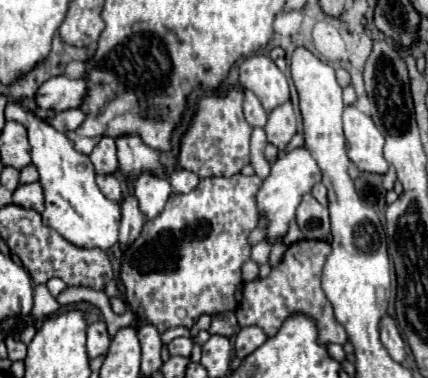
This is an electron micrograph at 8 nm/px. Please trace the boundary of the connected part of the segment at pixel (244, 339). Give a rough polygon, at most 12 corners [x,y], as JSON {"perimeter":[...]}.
{"perimeter":[[258,326],[240,328],[234,352],[242,360],[268,336]]}

